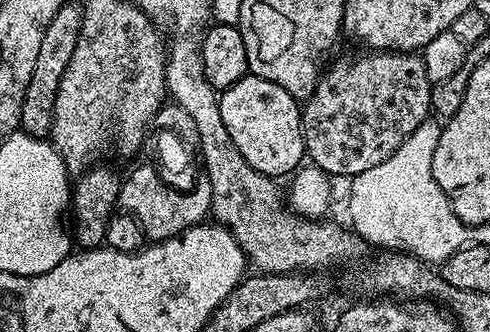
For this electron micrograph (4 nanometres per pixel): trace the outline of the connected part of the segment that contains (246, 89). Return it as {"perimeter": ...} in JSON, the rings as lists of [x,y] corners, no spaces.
{"perimeter":[[[250,73],[220,94],[221,118],[233,145],[261,173],[272,177],[290,176],[304,162],[303,117],[300,104],[281,85]]]}

